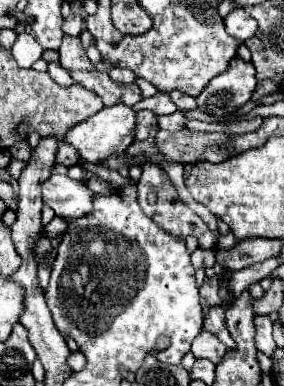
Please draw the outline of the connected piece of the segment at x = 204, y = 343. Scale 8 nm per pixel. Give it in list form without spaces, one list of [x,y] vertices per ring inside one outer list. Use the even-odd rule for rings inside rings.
[[[202,329],[200,335],[192,341],[192,353],[194,357],[204,357],[204,359],[210,359],[212,363],[218,363],[226,353],[226,347],[212,333]]]

